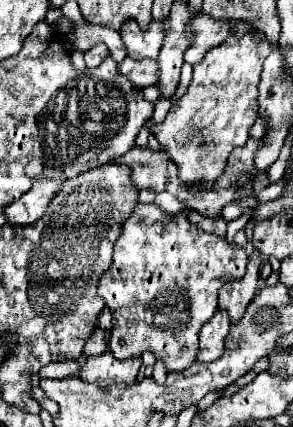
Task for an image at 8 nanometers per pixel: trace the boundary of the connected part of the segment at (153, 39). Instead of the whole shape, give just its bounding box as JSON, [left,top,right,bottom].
[121,21,163,59]

